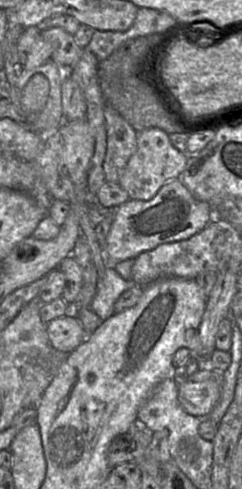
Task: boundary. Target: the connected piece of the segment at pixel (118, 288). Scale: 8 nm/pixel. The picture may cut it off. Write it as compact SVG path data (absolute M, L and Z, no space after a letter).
M107 267L97 281L97 292L90 308L105 321L115 314L114 304L119 296L129 287L135 285L132 281L123 279L113 267Z

